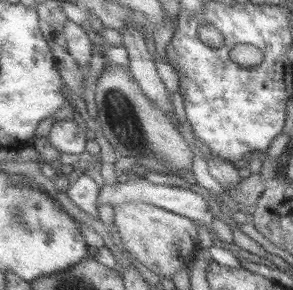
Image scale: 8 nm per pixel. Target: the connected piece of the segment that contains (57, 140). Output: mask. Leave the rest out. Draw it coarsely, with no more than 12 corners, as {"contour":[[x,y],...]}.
{"contour":[[58,120],[49,136],[64,155],[88,152],[75,120]]}

